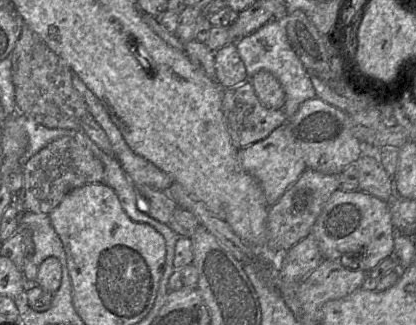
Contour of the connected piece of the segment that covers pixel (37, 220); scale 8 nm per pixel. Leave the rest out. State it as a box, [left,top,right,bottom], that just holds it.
[17,212,68,271]

